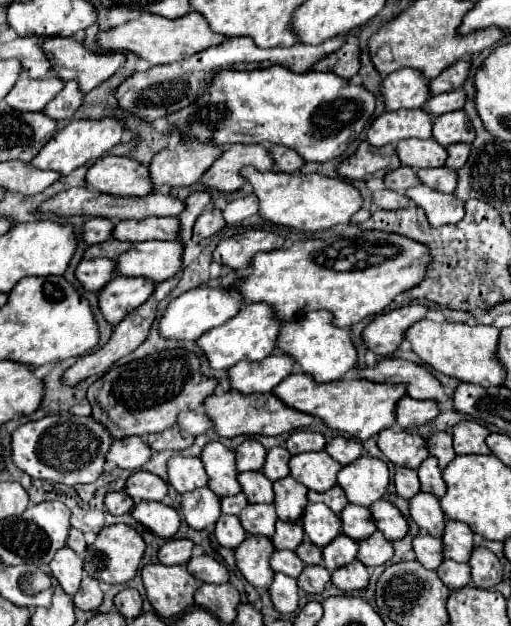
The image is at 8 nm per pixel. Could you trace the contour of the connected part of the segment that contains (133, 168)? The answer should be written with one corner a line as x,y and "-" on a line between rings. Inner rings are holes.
103,156
87,172
87,184
117,196
145,196
153,192
149,168
129,156

